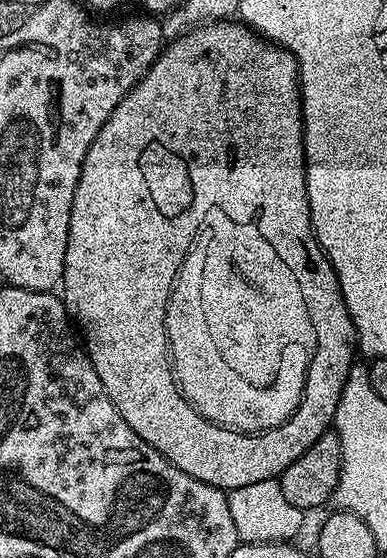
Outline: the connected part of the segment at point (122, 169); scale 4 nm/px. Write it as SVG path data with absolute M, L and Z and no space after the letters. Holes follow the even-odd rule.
M240 21L207 23L205 26L194 27L192 31L172 40L157 56L148 73L131 88L123 101L119 101L111 117L107 117L103 129L99 129L95 141L91 141L87 157L83 161L79 185L75 185L75 197L71 201L71 225L67 233L67 253L63 261L63 277L59 291L70 320L79 328L83 350L89 356L95 373L99 373L99 381L103 381L103 389L107 389L107 397L111 397L115 409L119 409L123 421L127 421L127 425L131 425L131 429L135 429L135 433L139 433L139 437L143 437L143 441L147 441L147 445L154 447L171 465L183 469L183 473L212 487L232 489L243 485L255 485L255 481L280 477L291 465L291 461L307 453L307 449L311 449L311 445L315 445L315 441L319 441L319 437L323 437L323 433L332 428L335 409L339 405L347 373L355 362L353 351L355 355L357 331L353 328L353 322L347 313L347 305L343 301L343 293L339 289L339 281L335 277L329 258L325 256L325 251L317 244L317 239L313 235L305 180L304 134L305 126L301 120L301 81L294 55L286 47L278 47L276 43L262 39L253 28L245 26ZM165 199L169 199L169 207L173 207L173 199L181 199L181 203L197 203L201 211L205 211L205 207L209 207L213 199L241 199L241 219L245 219L245 223L257 223L257 227L265 231L265 239L269 239L269 243L273 243L273 247L281 251L281 259L285 259L285 263L293 267L293 275L301 275L301 287L305 287L305 295L313 295L313 323L317 323L317 339L321 339L321 351L317 351L317 363L313 363L313 399L305 399L301 415L297 415L297 419L293 419L289 427L281 427L281 431L273 431L273 435L261 435L261 439L241 439L241 435L217 431L217 427L201 423L201 419L197 419L197 415L193 415L193 411L189 411L189 407L185 407L185 403L177 399L177 391L173 391L173 383L169 383L169 371L157 371L157 355L161 355L161 351L157 351L157 339L161 339L161 331L157 331L157 327L161 327L161 323L157 323L157 311L161 311L161 303L165 303L165 283L173 279L173 255L165 259Z

